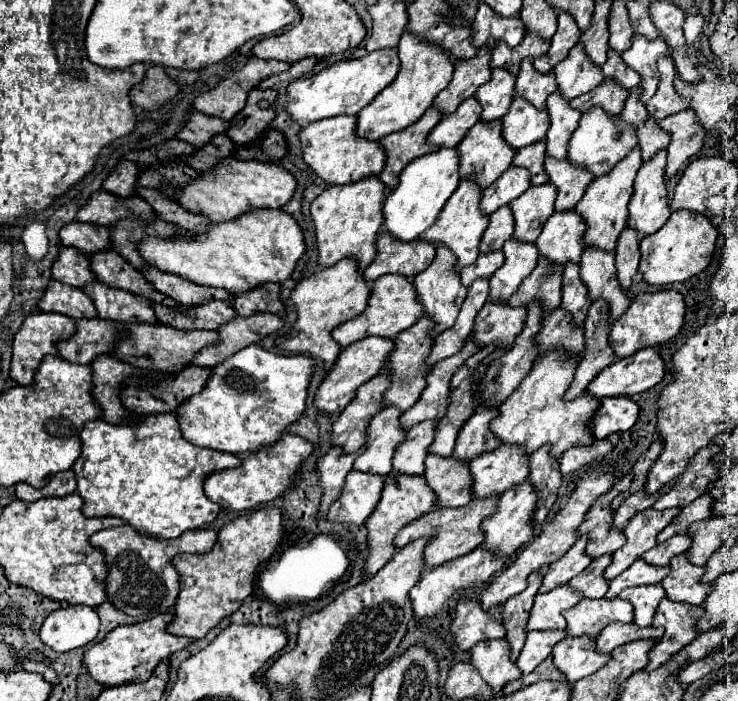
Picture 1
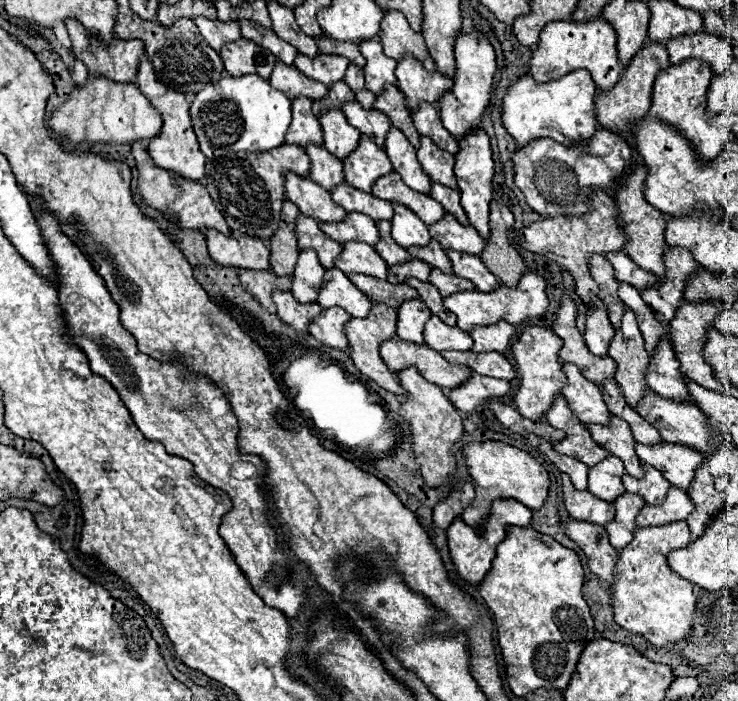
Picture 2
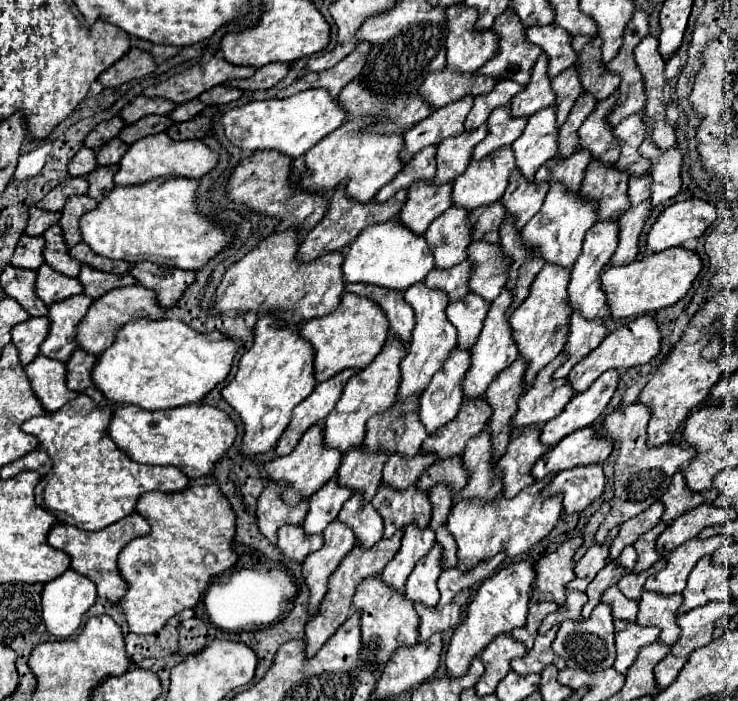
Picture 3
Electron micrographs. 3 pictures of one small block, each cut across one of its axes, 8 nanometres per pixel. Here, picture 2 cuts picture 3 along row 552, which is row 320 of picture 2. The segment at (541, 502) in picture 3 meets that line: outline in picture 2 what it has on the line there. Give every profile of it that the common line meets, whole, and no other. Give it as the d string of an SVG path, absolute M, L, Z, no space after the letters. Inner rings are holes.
M534 272L522 274L516 288L508 288L500 284L500 290L492 290L492 294L480 294L480 290L464 290L464 294L452 294L444 298L444 306L458 316L458 328L468 332L472 326L490 326L498 320L506 320L510 324L520 324L528 318L542 316L548 308L546 282L542 276Z

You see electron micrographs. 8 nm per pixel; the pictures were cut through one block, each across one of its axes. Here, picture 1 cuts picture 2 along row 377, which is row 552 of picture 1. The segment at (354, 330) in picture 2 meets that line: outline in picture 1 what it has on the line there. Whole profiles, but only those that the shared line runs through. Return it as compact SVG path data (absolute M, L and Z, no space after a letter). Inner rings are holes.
M396 476L396 478L388 478L386 486L382 490L382 498L378 502L378 506L374 508L374 512L370 514L370 518L366 520L366 528L368 528L368 558L364 562L364 574L366 576L374 576L396 552L394 548L394 536L396 532L406 526L408 522L420 518L422 514L430 512L434 508L436 496L432 494L432 490L428 490L428 484L424 482L424 476Z

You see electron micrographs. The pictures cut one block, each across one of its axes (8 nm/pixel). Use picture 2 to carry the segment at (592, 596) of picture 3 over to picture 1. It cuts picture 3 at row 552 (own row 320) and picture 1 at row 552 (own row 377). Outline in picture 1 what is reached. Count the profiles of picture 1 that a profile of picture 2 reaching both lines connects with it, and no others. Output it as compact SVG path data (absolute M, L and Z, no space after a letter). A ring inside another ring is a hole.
M644 510L640 514L636 514L628 526L624 528L624 536L626 536L626 544L612 556L612 564L604 570L604 578L606 580L614 580L616 576L620 576L628 566L632 566L632 562L636 562L644 552L648 552L650 548L656 546L656 536L660 530L664 530L668 526L668 522L678 514L680 510Z

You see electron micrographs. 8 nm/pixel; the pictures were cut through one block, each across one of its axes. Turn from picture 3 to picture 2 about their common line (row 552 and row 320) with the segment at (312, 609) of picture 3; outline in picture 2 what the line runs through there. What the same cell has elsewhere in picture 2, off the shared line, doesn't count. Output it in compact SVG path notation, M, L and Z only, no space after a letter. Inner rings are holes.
M334 306L332 310L322 310L320 318L316 318L312 326L308 326L308 332L324 346L348 352L348 340L344 336L344 324L348 322L348 318L350 316L346 314L346 310L340 310L338 306Z

